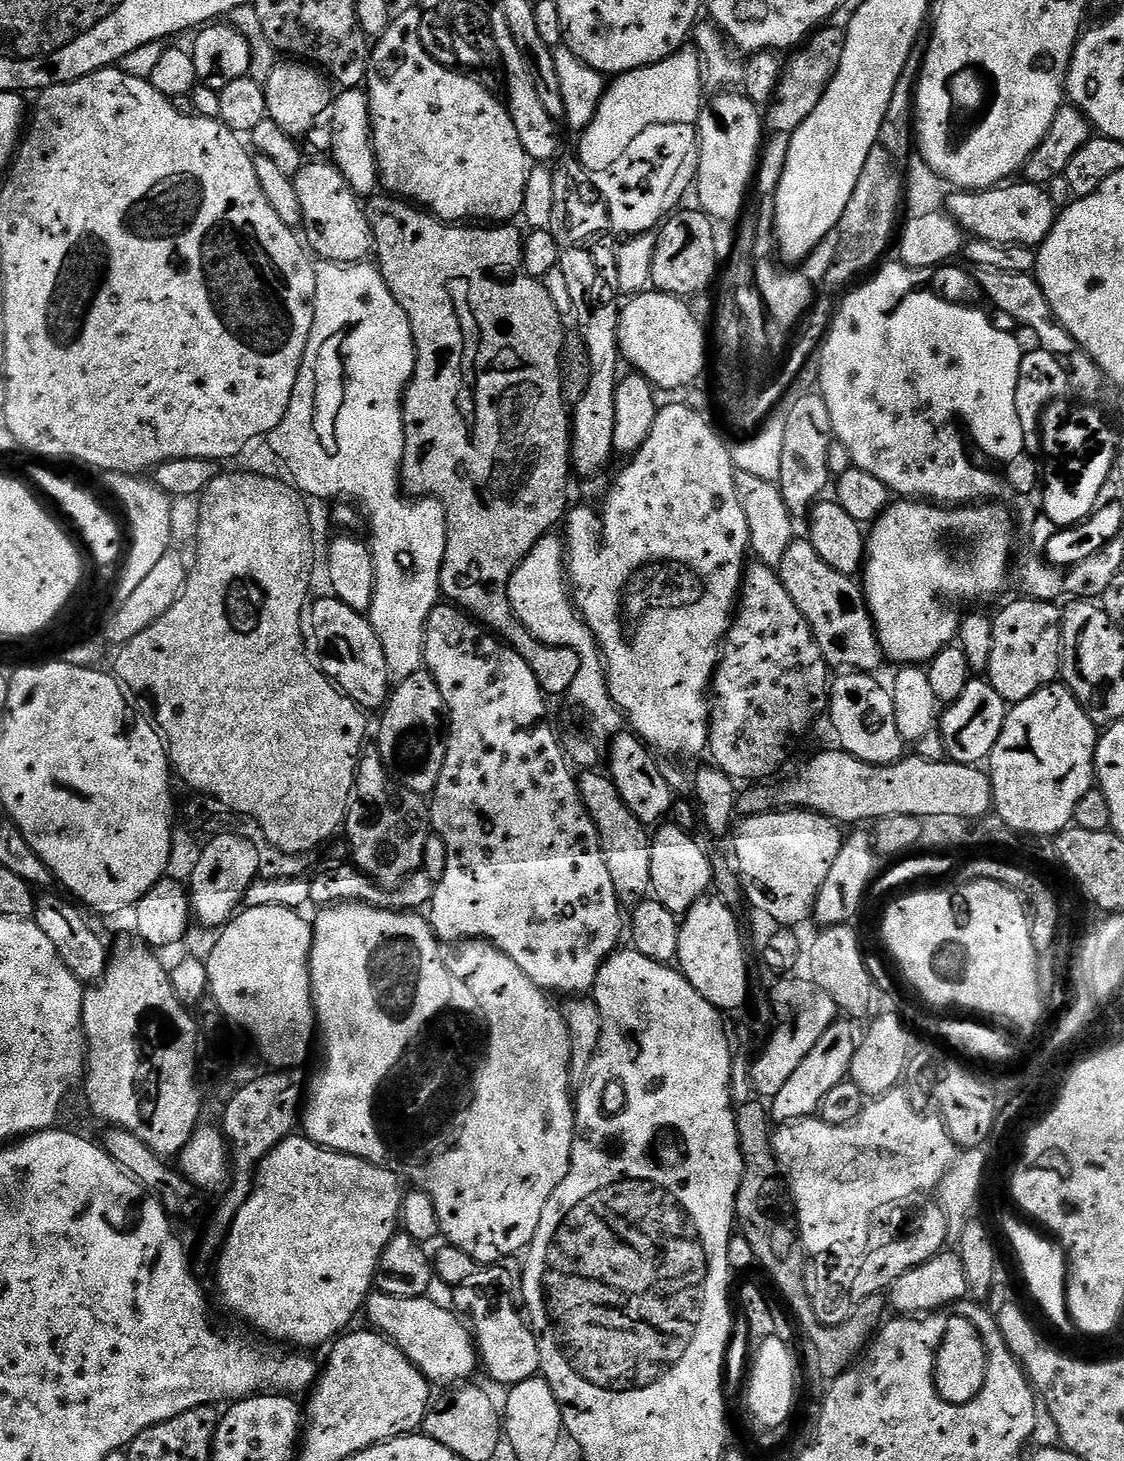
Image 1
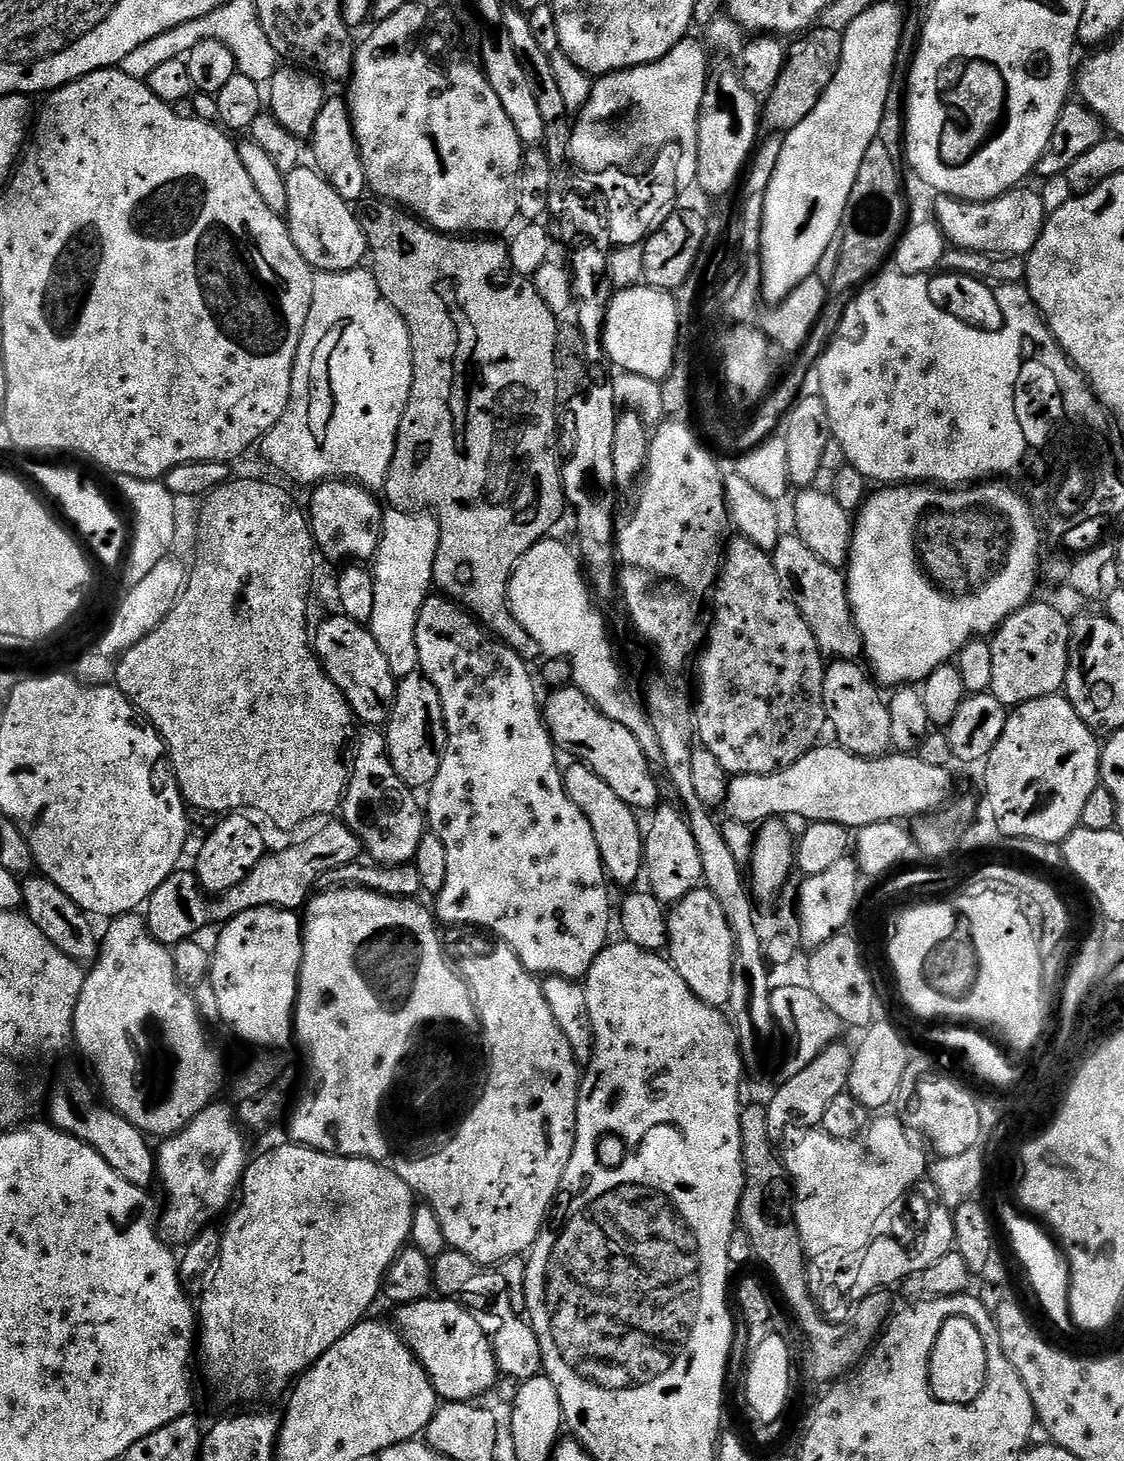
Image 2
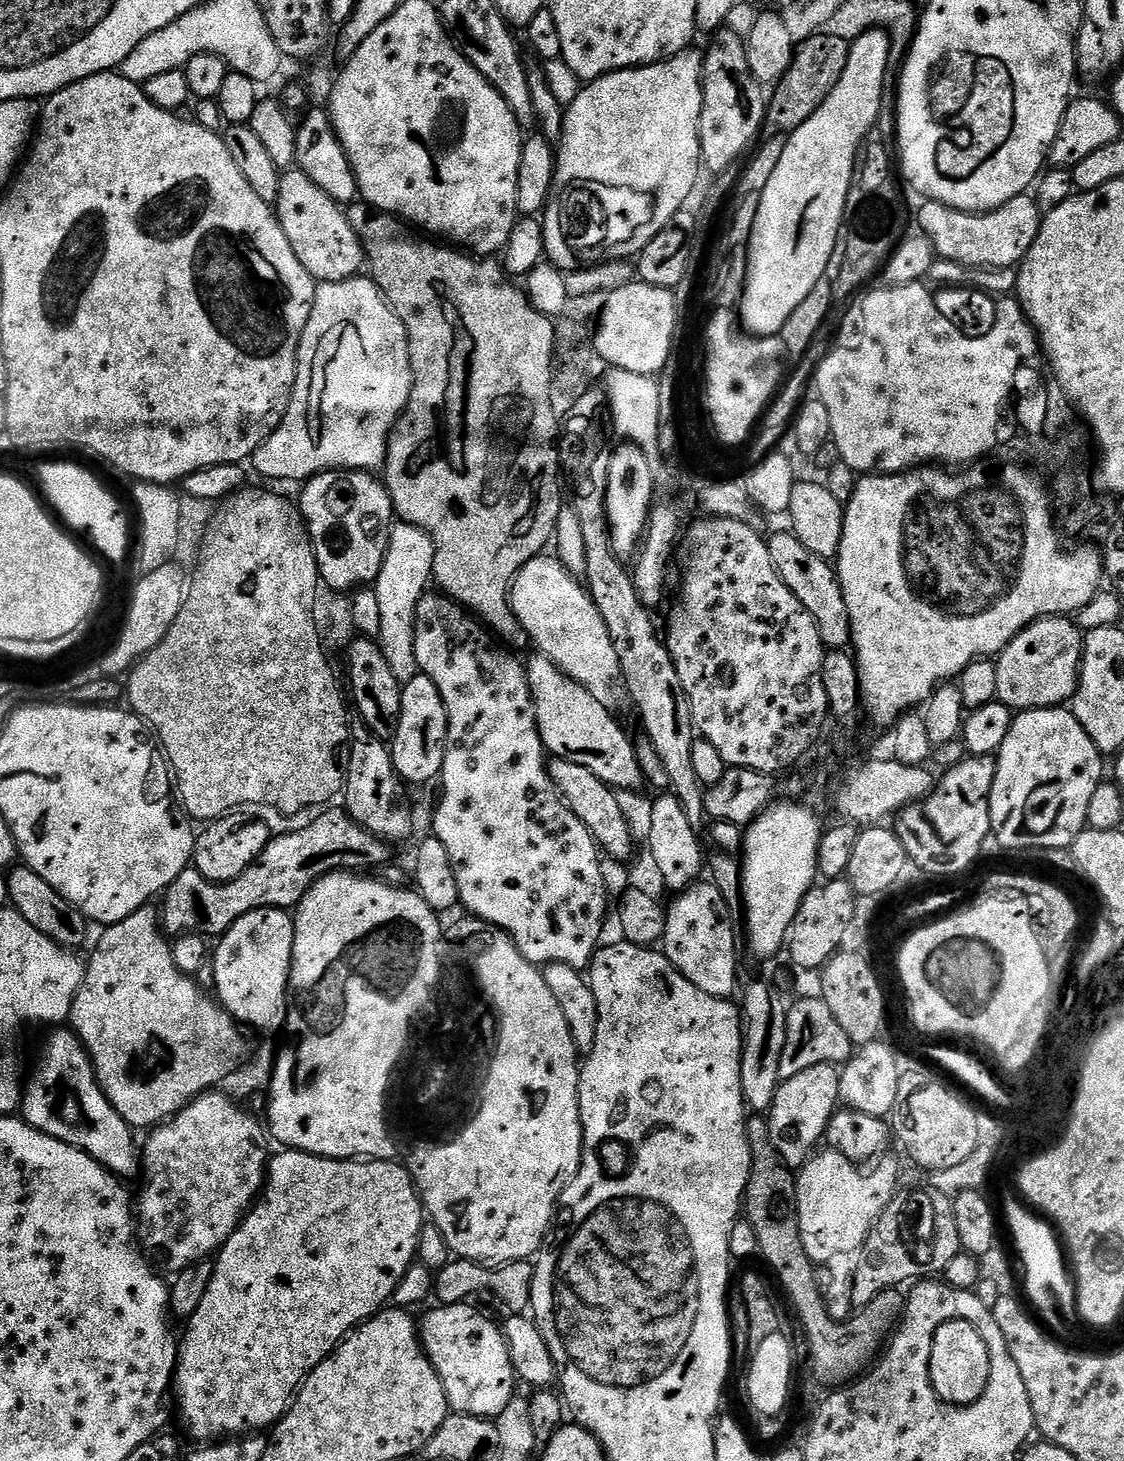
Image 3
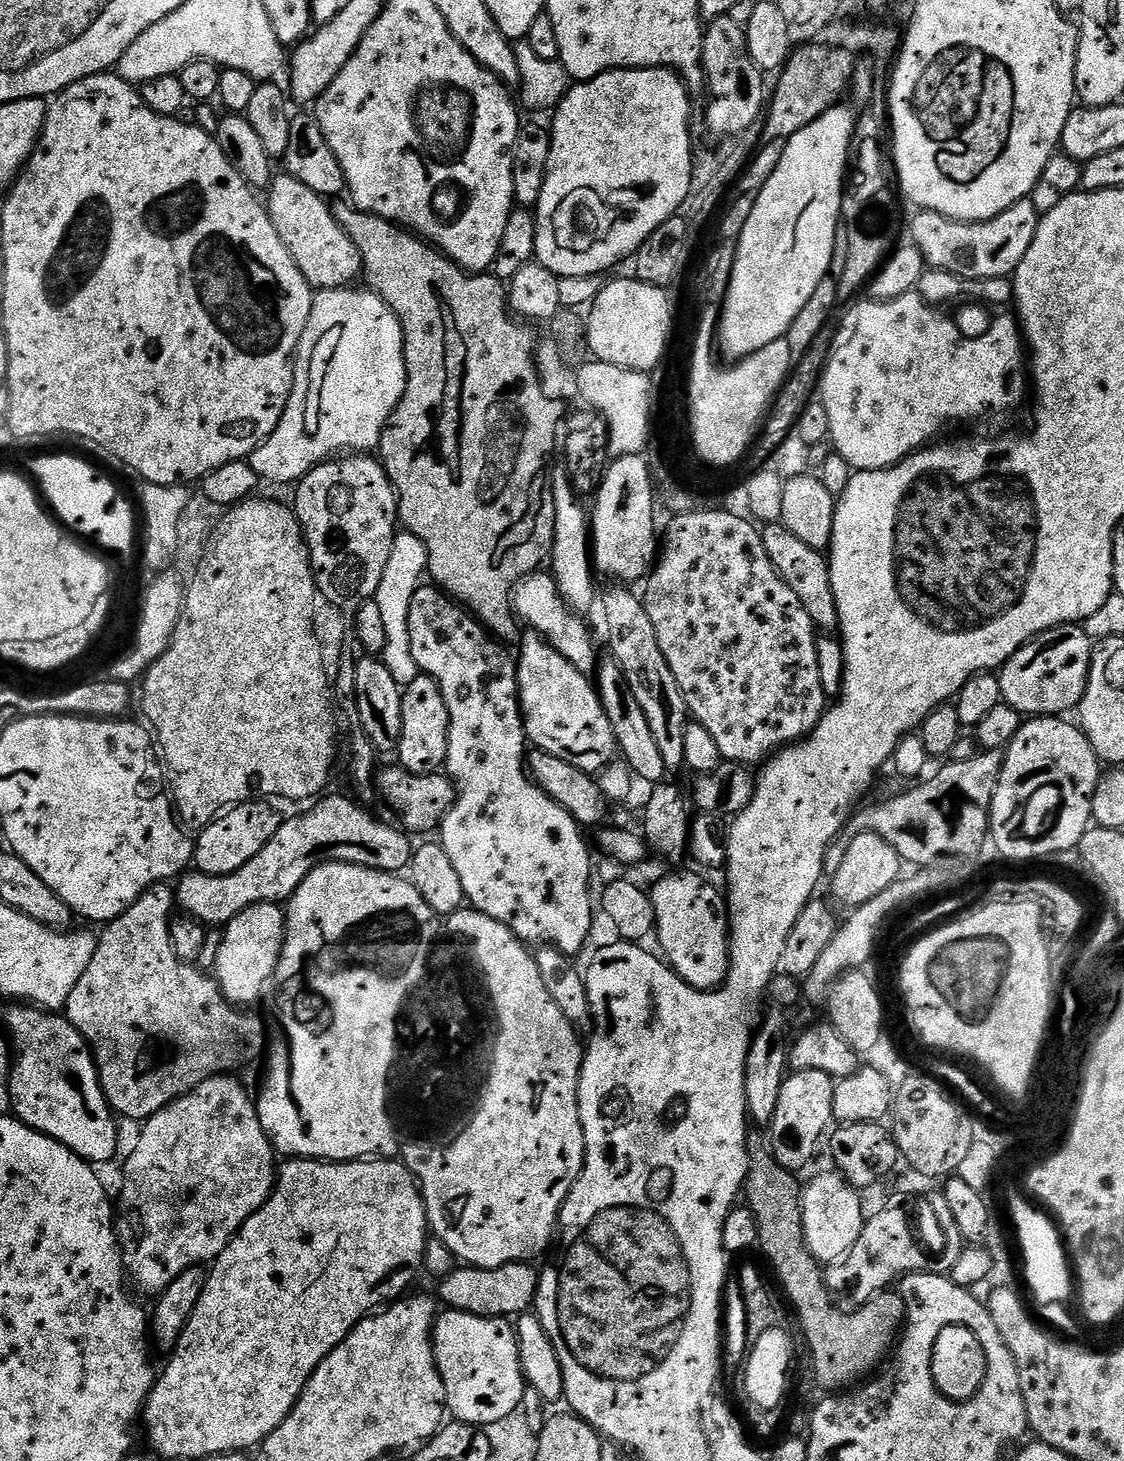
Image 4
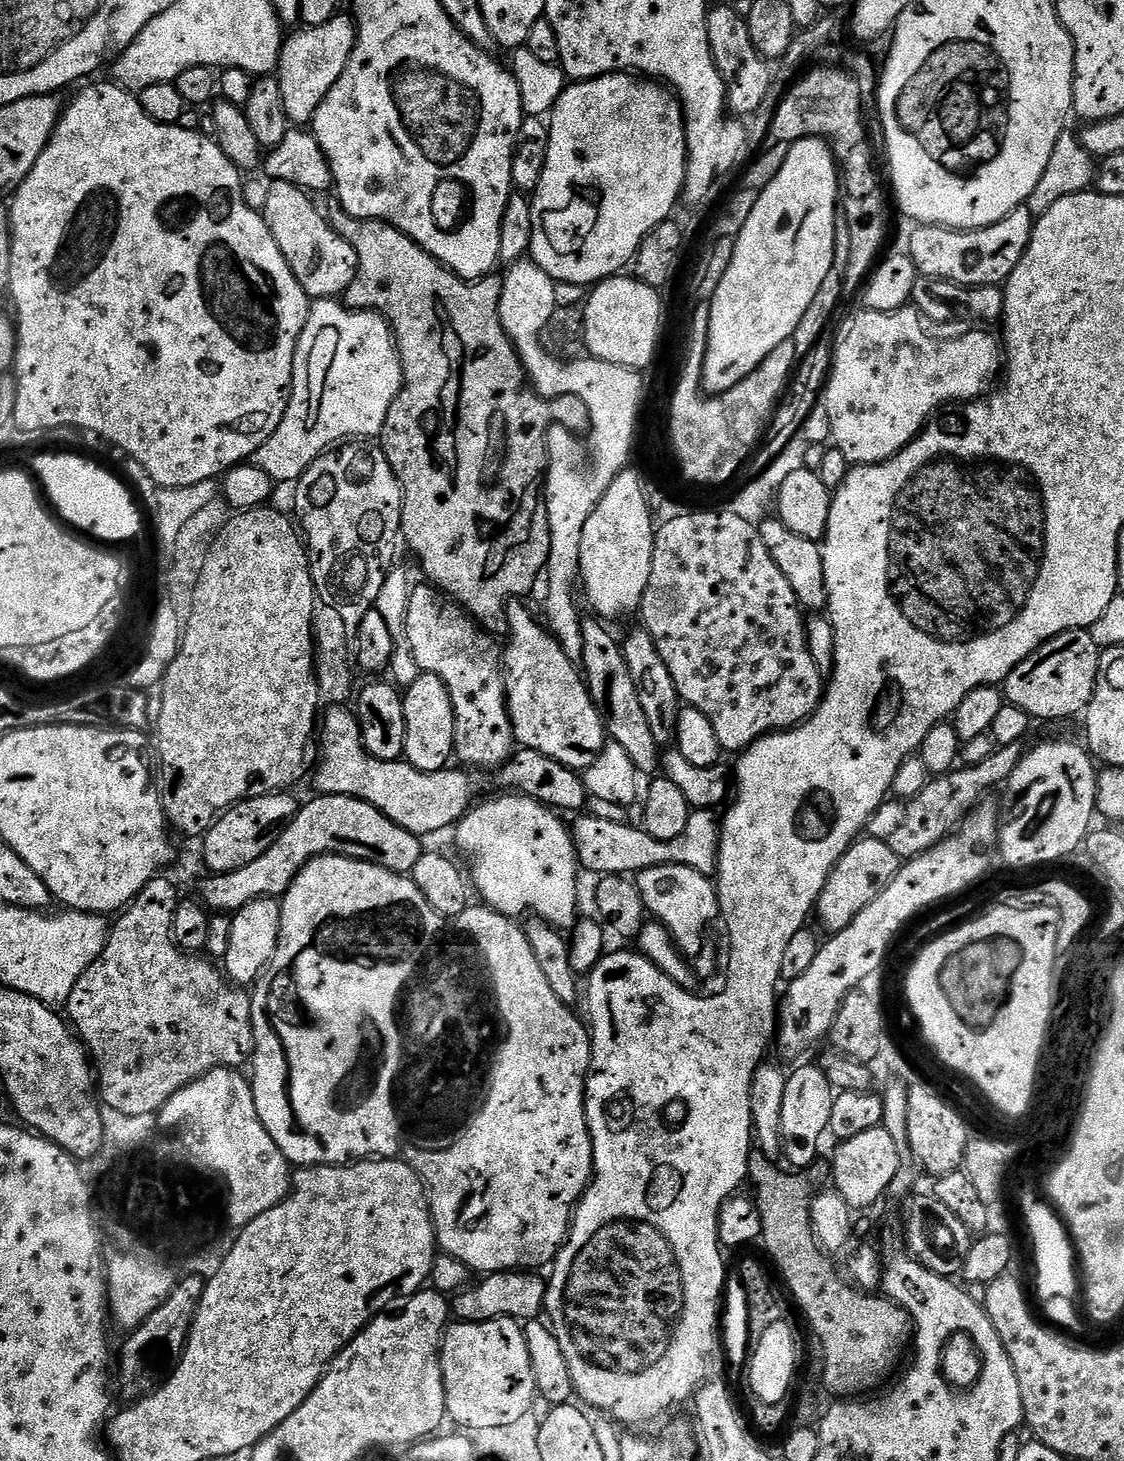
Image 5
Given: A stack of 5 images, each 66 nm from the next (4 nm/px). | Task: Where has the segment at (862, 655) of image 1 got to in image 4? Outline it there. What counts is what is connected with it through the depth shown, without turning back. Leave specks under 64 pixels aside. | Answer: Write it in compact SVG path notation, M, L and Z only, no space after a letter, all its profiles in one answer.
M765 523L760 533L762 542L766 546L766 554L770 554L770 562L778 570L778 574L798 594L798 602L806 606L806 614L810 614L813 624L820 630L832 630L839 625L838 606L834 598L834 586L830 582L828 556L814 546L806 546L802 538L794 538L790 530L783 523Z

